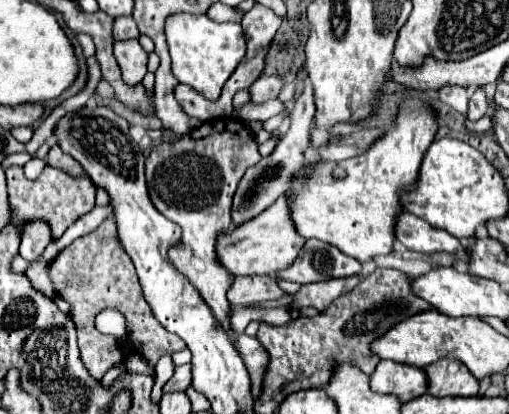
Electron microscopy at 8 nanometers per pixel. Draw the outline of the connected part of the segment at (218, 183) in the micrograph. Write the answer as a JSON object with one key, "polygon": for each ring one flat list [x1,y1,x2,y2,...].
{"polygon":[[211,120,193,132,185,134,175,144,163,142,155,146,145,164,147,188,155,208,181,226,183,236,177,248,171,248,171,260,177,270,181,270,189,282,201,292,203,300,209,304,223,330,233,336,231,330,231,304,227,302,227,290,231,288,233,276,227,268,219,266,215,254,215,238,223,230,231,230,231,200,237,182,243,178,245,170,261,160,255,138,251,130,235,120]]}

